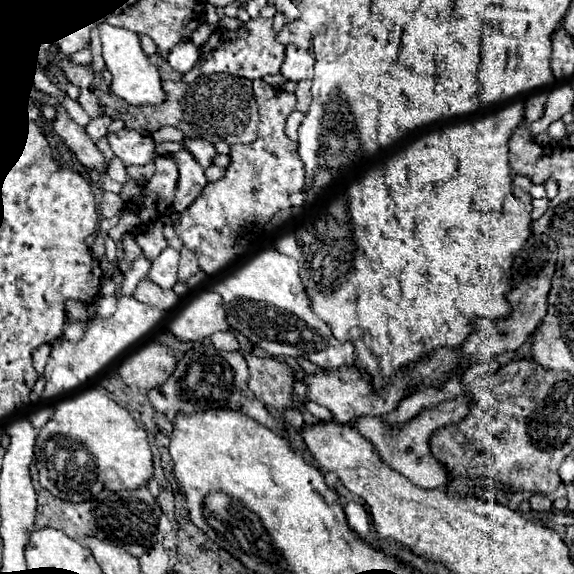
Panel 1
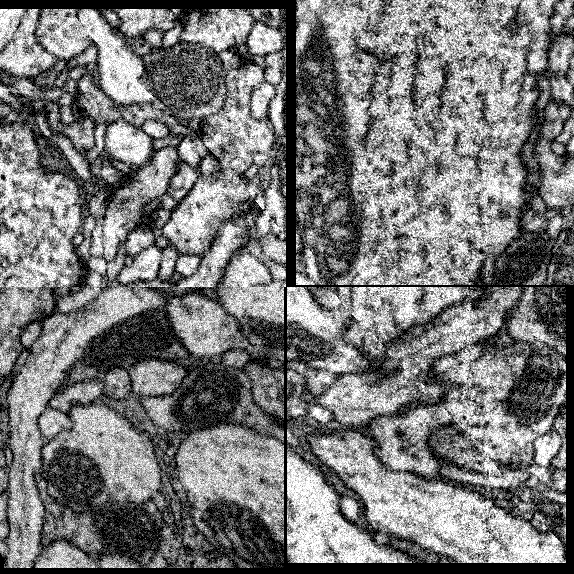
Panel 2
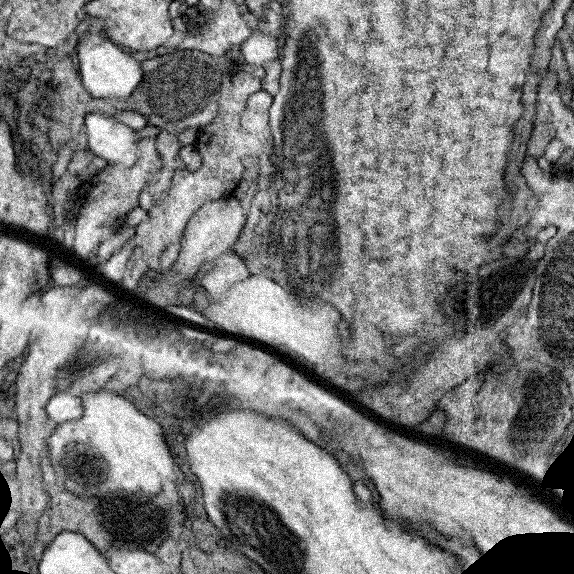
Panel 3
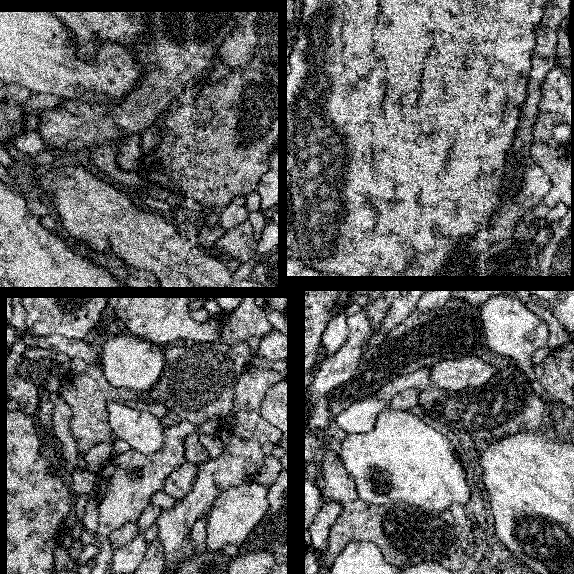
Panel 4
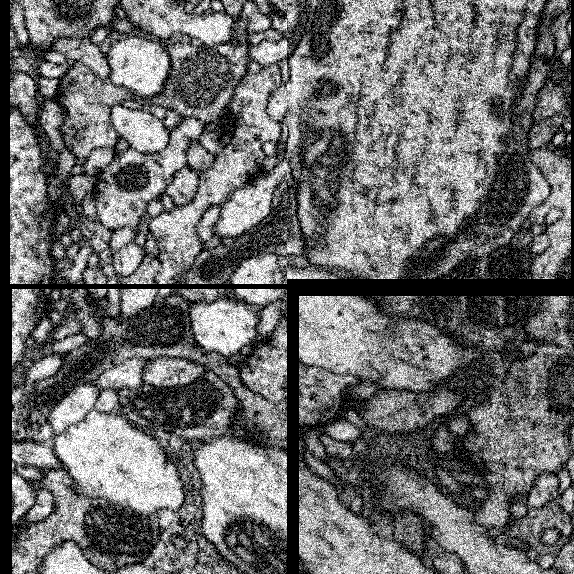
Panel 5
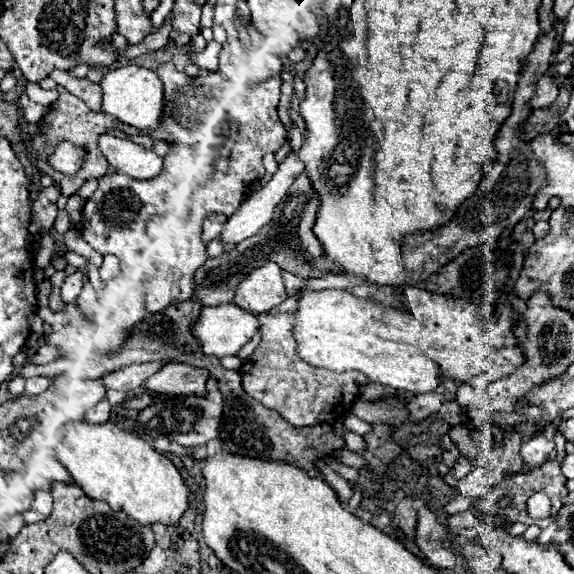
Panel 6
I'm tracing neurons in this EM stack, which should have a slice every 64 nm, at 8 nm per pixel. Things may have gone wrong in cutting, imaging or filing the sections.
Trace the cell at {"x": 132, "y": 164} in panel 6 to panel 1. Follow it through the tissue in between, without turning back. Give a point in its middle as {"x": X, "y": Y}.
{"x": 135, "y": 149}

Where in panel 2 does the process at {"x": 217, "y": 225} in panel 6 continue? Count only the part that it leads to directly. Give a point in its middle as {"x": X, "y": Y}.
{"x": 187, "y": 265}

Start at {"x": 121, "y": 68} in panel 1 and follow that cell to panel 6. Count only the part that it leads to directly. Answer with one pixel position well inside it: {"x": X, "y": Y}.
{"x": 133, "y": 95}

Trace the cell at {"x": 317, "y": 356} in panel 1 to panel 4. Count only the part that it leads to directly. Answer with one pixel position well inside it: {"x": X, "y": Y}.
{"x": 31, "y": 48}

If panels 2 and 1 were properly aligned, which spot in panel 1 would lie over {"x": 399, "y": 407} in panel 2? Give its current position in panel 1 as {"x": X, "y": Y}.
{"x": 400, "y": 405}

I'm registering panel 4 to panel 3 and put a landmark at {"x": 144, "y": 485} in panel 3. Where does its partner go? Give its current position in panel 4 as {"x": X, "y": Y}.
{"x": 434, "y": 498}

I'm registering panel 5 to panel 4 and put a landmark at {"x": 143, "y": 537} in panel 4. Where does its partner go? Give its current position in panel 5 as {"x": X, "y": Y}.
{"x": 145, "y": 236}

